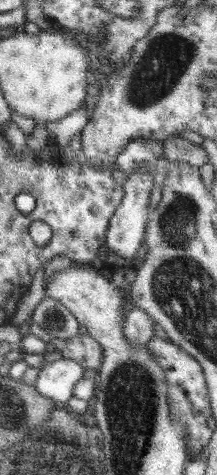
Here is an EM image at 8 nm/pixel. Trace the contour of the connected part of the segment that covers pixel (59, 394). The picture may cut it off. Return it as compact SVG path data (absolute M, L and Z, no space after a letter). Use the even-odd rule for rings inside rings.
M61 358L41 369L33 387L43 396L62 405L74 396L74 388L85 376L85 368L78 361Z

